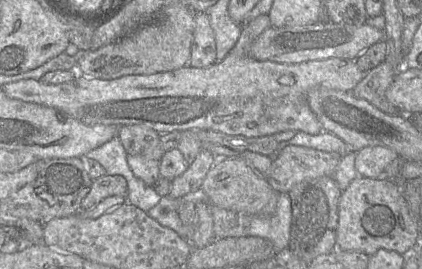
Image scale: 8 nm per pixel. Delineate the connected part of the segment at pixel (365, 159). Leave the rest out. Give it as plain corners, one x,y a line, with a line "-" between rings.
385,146
364,147
355,155
355,169
358,176
379,178
386,167
398,157
397,153

